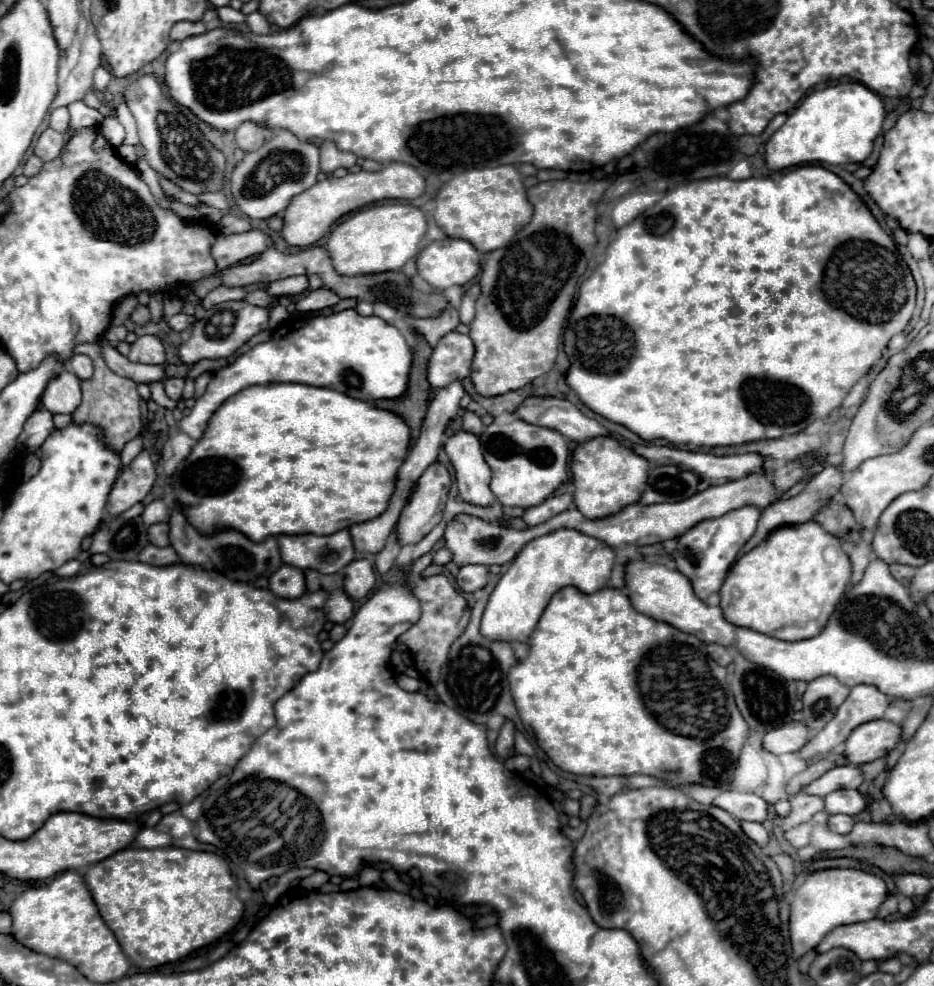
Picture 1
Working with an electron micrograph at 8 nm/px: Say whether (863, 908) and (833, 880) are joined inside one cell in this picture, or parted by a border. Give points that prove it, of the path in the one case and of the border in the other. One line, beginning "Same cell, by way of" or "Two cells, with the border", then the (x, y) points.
Same cell, by way of (845, 895)

